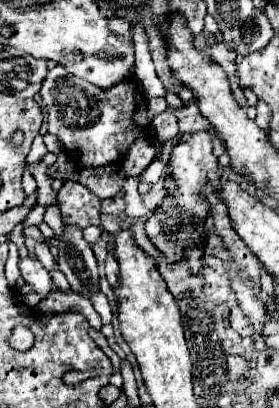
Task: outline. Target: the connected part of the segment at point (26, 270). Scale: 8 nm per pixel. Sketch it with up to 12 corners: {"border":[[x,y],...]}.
{"border":[[35,258],[19,260],[21,276],[43,298],[53,292],[49,272]]}

